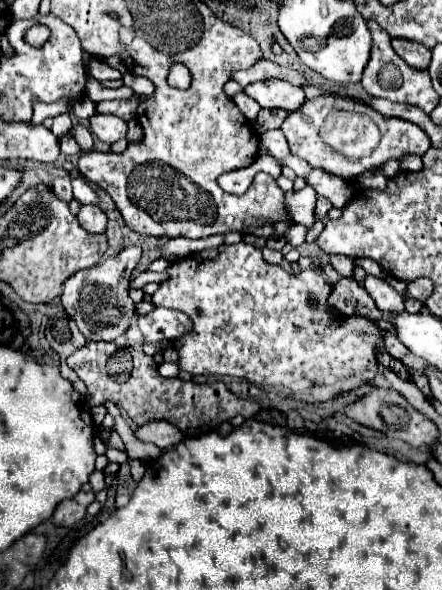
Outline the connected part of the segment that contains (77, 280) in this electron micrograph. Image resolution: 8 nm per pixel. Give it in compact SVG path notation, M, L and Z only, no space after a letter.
M130 245L122 253L106 259L102 265L74 273L64 283L62 303L66 309L74 309L72 317L78 323L78 329L88 337L88 341L114 341L138 317L136 303L130 299L128 287L132 281L130 275L132 275L134 263L138 263L140 257L142 257L142 249L136 245Z

